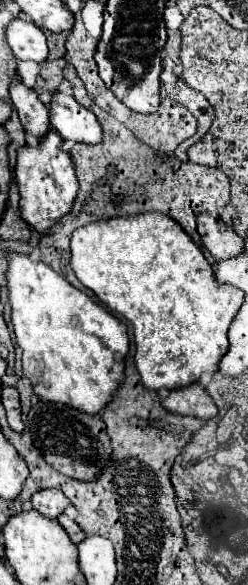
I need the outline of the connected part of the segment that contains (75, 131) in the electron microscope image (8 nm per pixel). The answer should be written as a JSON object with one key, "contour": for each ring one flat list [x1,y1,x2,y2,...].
{"contour":[[52,94,50,124,64,140,86,144,98,144,102,140,102,128,96,116,88,108,80,106,70,94]]}

